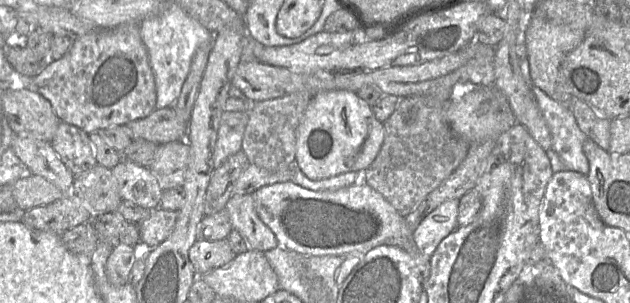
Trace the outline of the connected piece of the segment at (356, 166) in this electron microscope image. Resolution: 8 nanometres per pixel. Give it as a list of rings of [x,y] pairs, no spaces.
[[[323,91],[311,98],[296,130],[296,164],[311,180],[365,170],[379,153],[384,136],[383,123],[355,92]]]

